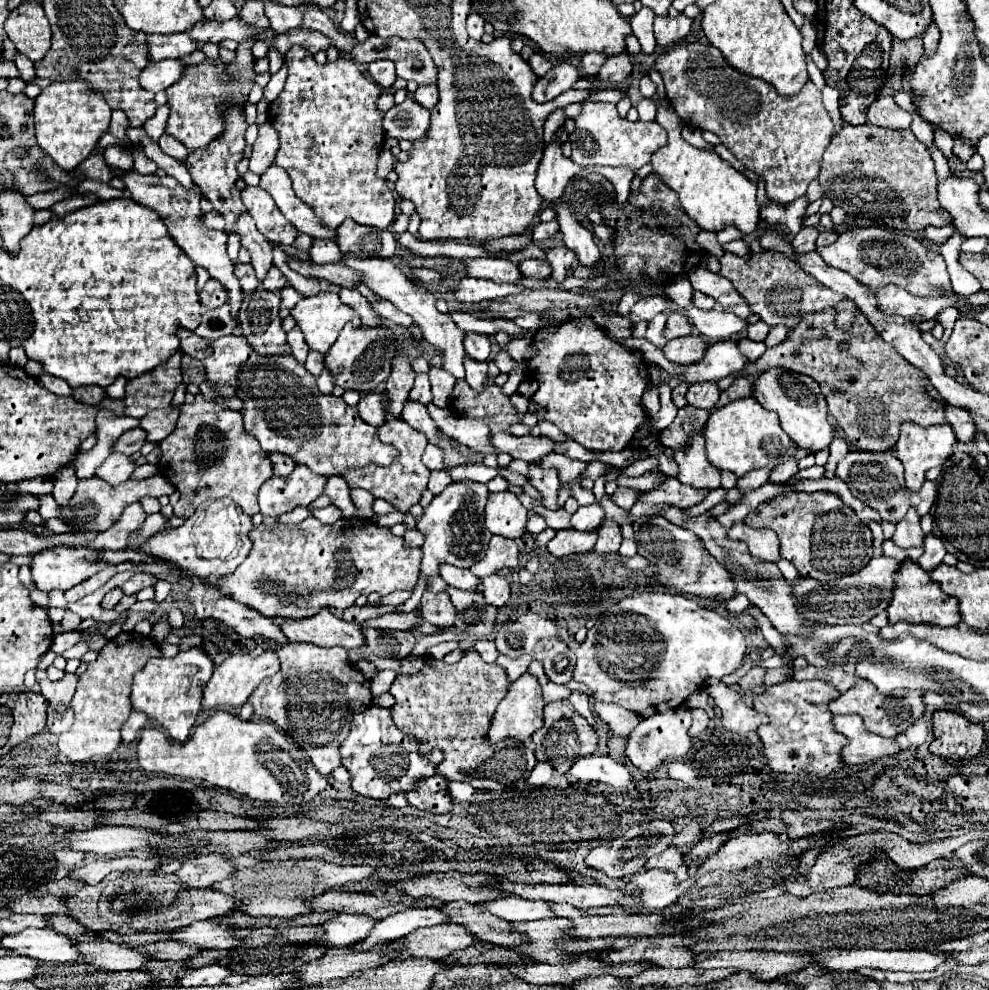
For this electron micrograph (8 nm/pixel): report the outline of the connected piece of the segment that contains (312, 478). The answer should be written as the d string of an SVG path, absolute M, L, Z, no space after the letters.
M297 466L287 478L271 476L259 490L259 508L263 516L281 516L297 506L309 506L325 490L327 478Z

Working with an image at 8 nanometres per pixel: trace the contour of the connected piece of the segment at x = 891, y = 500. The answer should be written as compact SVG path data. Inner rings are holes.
M853 450L837 464L837 476L847 484L847 488L851 490L851 494L855 498L859 498L867 506L875 508L881 514L881 520L893 522L893 524L897 524L911 506L917 508L917 514L923 518L931 510L931 506L935 504L935 498L937 498L937 484L929 482L929 480L923 484L921 492L907 490L905 478L903 478L903 464L889 452L871 454L871 452Z

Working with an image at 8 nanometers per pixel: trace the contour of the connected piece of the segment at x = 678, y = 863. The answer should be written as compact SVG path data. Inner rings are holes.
M669 846L665 852L653 856L647 860L645 864L647 870L653 870L653 868L661 868L661 870L669 870L677 876L677 880L683 880L689 876L687 872L687 866L685 866L685 860L683 860L683 854L675 848L675 846Z

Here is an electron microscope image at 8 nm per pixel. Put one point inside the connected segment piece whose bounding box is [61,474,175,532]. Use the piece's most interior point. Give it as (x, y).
(96, 505)

